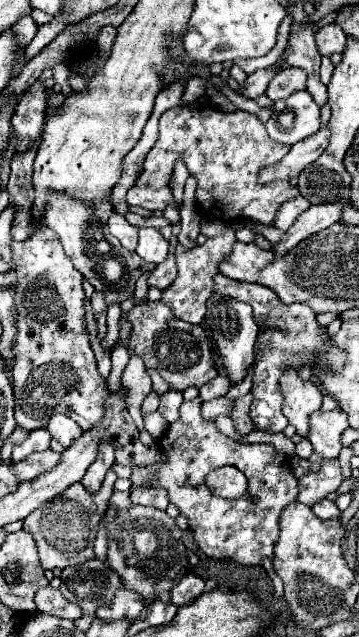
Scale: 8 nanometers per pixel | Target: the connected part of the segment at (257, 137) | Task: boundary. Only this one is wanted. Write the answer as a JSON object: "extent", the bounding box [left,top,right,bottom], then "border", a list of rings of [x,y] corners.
{"extent":[126,105,300,227],"border":[[[212,105],[174,107],[160,117],[160,137],[146,155],[144,173],[138,177],[136,185],[128,189],[126,199],[128,205],[148,211],[162,211],[168,203],[180,207],[172,197],[168,181],[176,159],[182,159],[188,165],[190,175],[198,179],[196,201],[204,215],[212,215],[222,221],[254,219],[272,227],[280,205],[300,195],[300,191],[288,181],[258,185],[258,171],[264,165],[274,165],[274,161],[280,161],[288,149],[288,145],[274,145],[266,133],[264,123],[254,113],[242,109],[224,113]]]}

